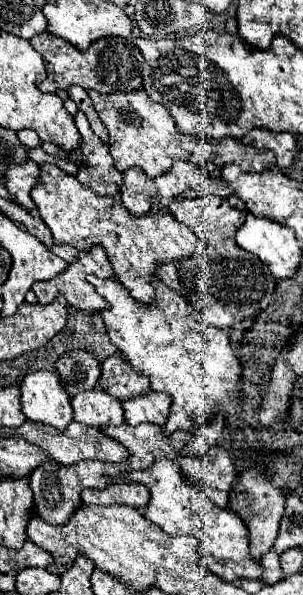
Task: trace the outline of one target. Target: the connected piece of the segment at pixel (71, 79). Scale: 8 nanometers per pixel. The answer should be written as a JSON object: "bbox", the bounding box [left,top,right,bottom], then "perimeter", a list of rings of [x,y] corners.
{"bbox":[31,33,143,93],"perimeter":[[[39,33],[31,39],[35,51],[43,55],[47,67],[47,79],[37,85],[43,93],[55,93],[59,89],[67,89],[71,85],[81,85],[83,89],[95,89],[99,93],[119,93],[119,91],[135,91],[141,89],[141,67],[143,55],[135,45],[135,35],[129,37],[103,37],[91,45],[87,51],[79,51],[71,47],[67,41],[59,37],[51,37],[49,33]]]}

